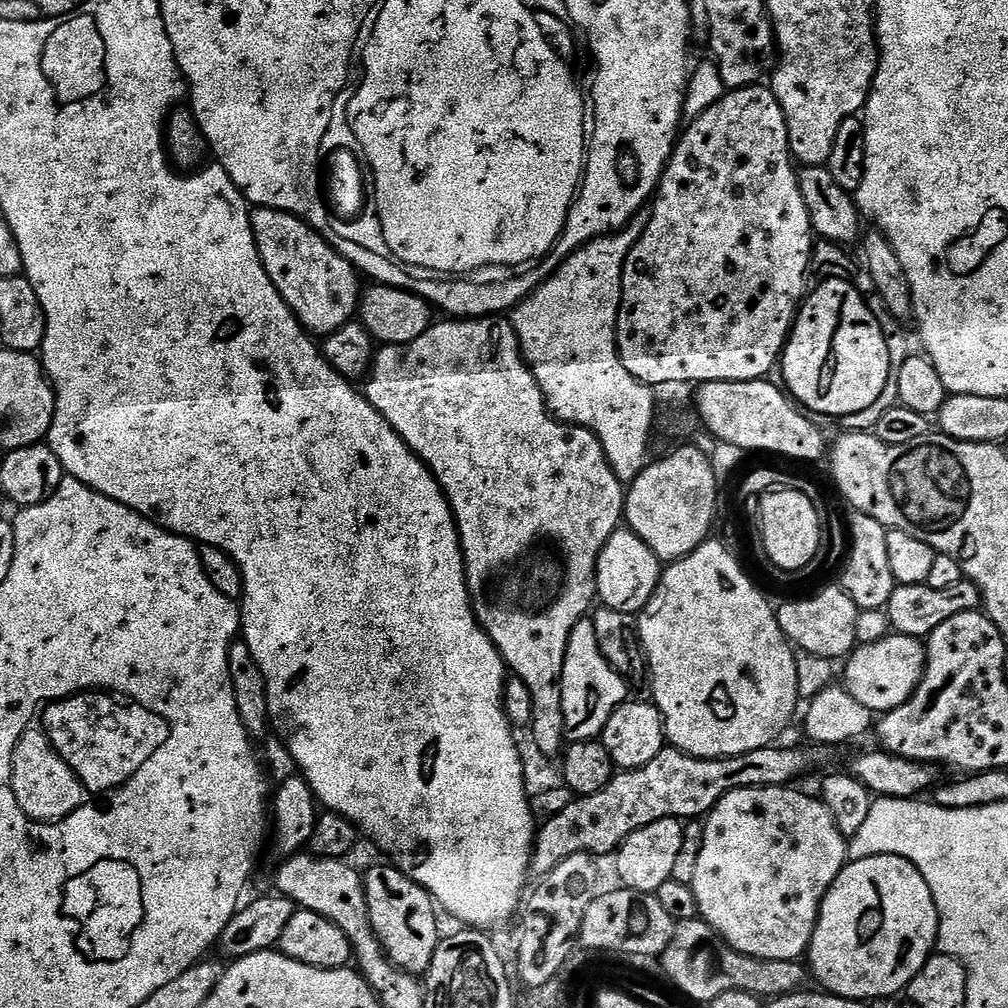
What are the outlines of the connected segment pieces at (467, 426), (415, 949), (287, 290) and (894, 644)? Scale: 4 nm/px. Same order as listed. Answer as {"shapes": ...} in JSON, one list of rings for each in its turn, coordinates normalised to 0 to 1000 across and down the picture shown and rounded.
{"shapes":[[[[499,313],[490,313],[470,313],[467,315],[440,315],[440,318],[430,320],[415,335],[411,335],[411,339],[406,341],[382,341],[369,354],[369,368],[363,374],[363,392],[366,399],[371,403],[371,407],[375,407],[375,411],[379,411],[379,415],[383,415],[383,419],[387,419],[387,423],[394,431],[403,438],[403,442],[419,457],[426,466],[431,470],[431,474],[437,479],[437,485],[439,486],[441,494],[444,496],[445,502],[448,504],[448,512],[452,516],[452,525],[456,531],[456,541],[460,547],[460,564],[462,565],[462,573],[464,574],[464,585],[468,588],[468,598],[472,604],[472,616],[478,620],[482,630],[490,637],[492,644],[496,646],[496,652],[499,653],[503,666],[507,668],[511,674],[522,677],[522,685],[526,685],[526,692],[530,692],[530,708],[526,719],[526,727],[528,726],[528,734],[531,745],[542,748],[544,751],[552,752],[559,747],[562,741],[560,732],[560,709],[558,708],[558,685],[556,684],[556,670],[558,669],[558,661],[562,653],[562,641],[565,633],[565,625],[569,625],[569,621],[574,615],[580,614],[584,610],[585,604],[588,602],[591,590],[591,559],[595,553],[597,542],[601,542],[601,538],[605,534],[605,530],[609,530],[611,525],[616,523],[617,513],[619,511],[619,494],[621,491],[620,481],[612,474],[611,468],[605,462],[605,458],[601,454],[601,450],[597,446],[597,438],[588,431],[584,425],[574,425],[572,421],[559,421],[553,417],[551,413],[545,409],[538,387],[534,383],[534,379],[530,375],[530,371],[524,366],[524,360],[520,357],[520,352],[516,349],[516,340],[512,334],[512,328],[508,322],[507,316],[501,315]]],[[[381,856],[378,861],[369,861],[360,866],[367,919],[389,957],[400,964],[424,965],[431,942],[438,932],[437,917],[433,914],[434,898],[422,881],[412,877],[388,856]]],[[[251,205],[248,213],[250,231],[254,237],[260,264],[264,272],[268,272],[268,280],[272,280],[276,292],[282,297],[286,307],[294,313],[294,318],[307,330],[317,335],[334,329],[339,322],[346,320],[354,313],[359,293],[358,275],[348,260],[338,250],[330,248],[325,239],[317,231],[312,229],[303,218],[289,214],[286,210],[277,210],[271,206]]],[[[883,629],[875,637],[852,640],[840,652],[835,682],[866,708],[882,706],[907,688],[917,671],[918,654],[918,640],[910,632]]]]}

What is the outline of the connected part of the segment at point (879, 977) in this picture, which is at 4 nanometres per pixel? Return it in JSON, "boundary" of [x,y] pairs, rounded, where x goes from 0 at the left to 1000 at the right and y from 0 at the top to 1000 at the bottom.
{"boundary":[[[874,847],[854,853],[842,853],[831,871],[827,871],[824,883],[817,889],[813,910],[802,937],[801,959],[804,964],[806,959],[806,964],[813,975],[811,977],[829,988],[858,994],[885,990],[900,981],[901,975],[930,943],[929,928],[932,918],[933,908],[927,899],[927,887],[923,887],[923,879],[919,879],[919,871],[915,871],[913,864],[899,851]]]}

